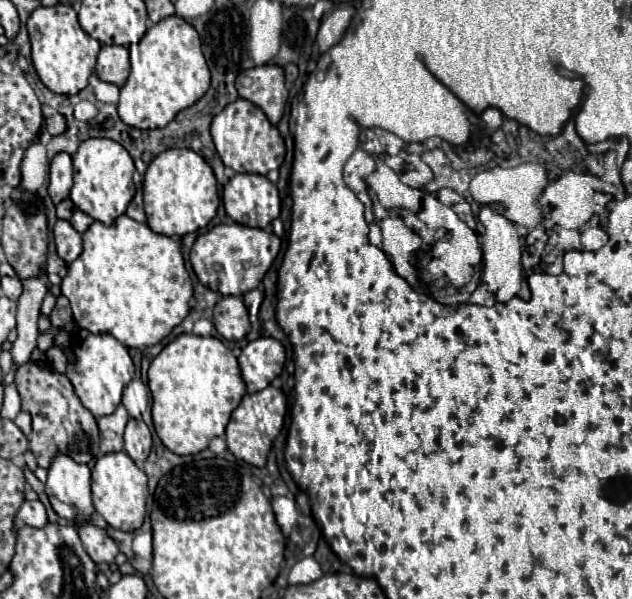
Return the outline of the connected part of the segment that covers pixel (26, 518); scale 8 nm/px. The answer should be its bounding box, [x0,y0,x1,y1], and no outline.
[18,501,48,527]

